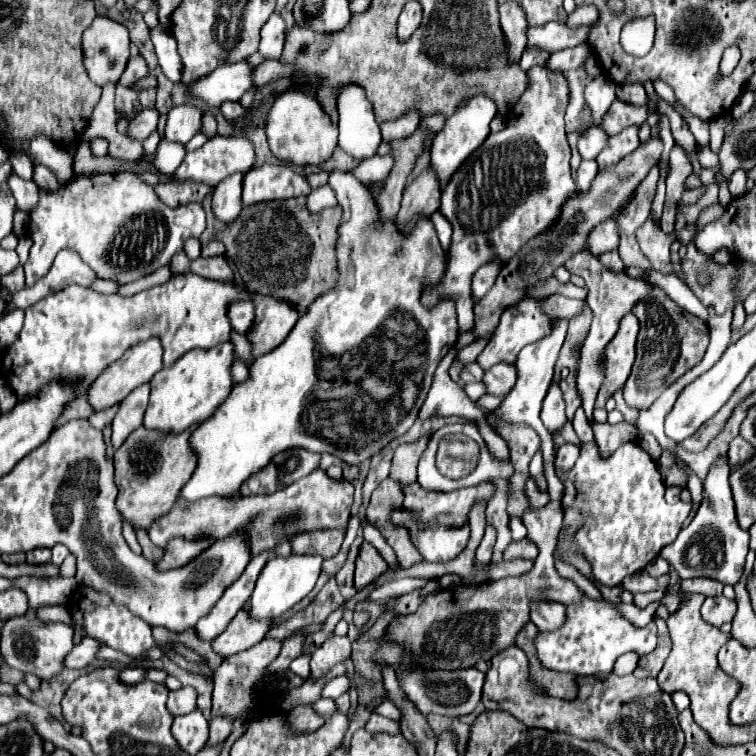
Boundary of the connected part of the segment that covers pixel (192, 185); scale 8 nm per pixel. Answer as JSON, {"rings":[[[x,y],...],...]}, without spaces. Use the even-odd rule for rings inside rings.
{"rings":[[[190,180],[172,181],[168,184],[158,184],[156,194],[164,204],[172,208],[192,202],[202,202],[206,194],[212,192],[212,186],[206,186],[203,183],[197,183]]]}

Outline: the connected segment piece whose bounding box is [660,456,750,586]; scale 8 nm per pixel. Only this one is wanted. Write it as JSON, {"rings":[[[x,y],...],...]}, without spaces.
{"rings":[[[724,456],[712,466],[712,470],[706,476],[704,500],[694,520],[690,522],[690,526],[680,530],[676,542],[668,544],[660,552],[660,556],[676,568],[680,578],[710,578],[730,586],[736,586],[738,580],[742,578],[750,538],[748,532],[740,530],[736,522],[736,510],[732,506],[732,490],[728,486],[728,476],[730,476],[730,466],[728,458]]]}

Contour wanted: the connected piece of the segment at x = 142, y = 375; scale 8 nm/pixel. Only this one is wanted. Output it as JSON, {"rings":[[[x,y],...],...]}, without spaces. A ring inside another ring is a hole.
{"rings":[[[150,338],[144,342],[138,342],[134,346],[130,346],[122,358],[118,358],[112,366],[108,366],[108,370],[104,370],[104,374],[100,374],[100,378],[96,378],[96,382],[92,382],[90,390],[88,390],[88,400],[94,406],[94,410],[104,410],[110,408],[118,402],[122,402],[134,388],[146,384],[152,380],[152,376],[164,368],[162,366],[162,344],[160,338]]]}

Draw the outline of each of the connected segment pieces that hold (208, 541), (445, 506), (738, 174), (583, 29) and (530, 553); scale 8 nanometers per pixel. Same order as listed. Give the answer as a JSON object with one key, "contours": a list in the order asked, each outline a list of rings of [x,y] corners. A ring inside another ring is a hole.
{"contours":[[[[172,538],[166,548],[160,562],[154,562],[156,570],[166,572],[174,568],[182,568],[188,562],[192,562],[196,556],[200,556],[208,546],[212,546],[212,538],[196,538],[196,540],[184,540],[184,538]]],[[[484,482],[480,486],[474,486],[478,490],[472,490],[472,488],[464,488],[464,490],[454,490],[454,492],[430,492],[430,490],[424,490],[420,486],[414,484],[408,484],[408,486],[402,486],[402,492],[404,492],[404,510],[412,510],[412,514],[416,516],[416,520],[420,520],[418,524],[422,528],[438,528],[438,526],[466,526],[468,524],[468,512],[470,508],[476,504],[476,502],[488,502],[494,492],[496,492],[496,486],[490,484],[490,482]]],[[[736,170],[730,180],[728,180],[728,188],[730,188],[730,194],[734,198],[742,196],[744,194],[744,186],[746,186],[746,172],[744,170]]],[[[548,22],[542,28],[528,30],[528,46],[538,46],[548,52],[576,48],[578,44],[584,44],[588,40],[592,26],[594,24],[568,28],[566,24],[560,24],[560,22]]],[[[528,537],[518,542],[512,541],[504,552],[505,560],[513,560],[514,558],[524,558],[534,561],[538,556],[539,550],[537,546]]]]}

